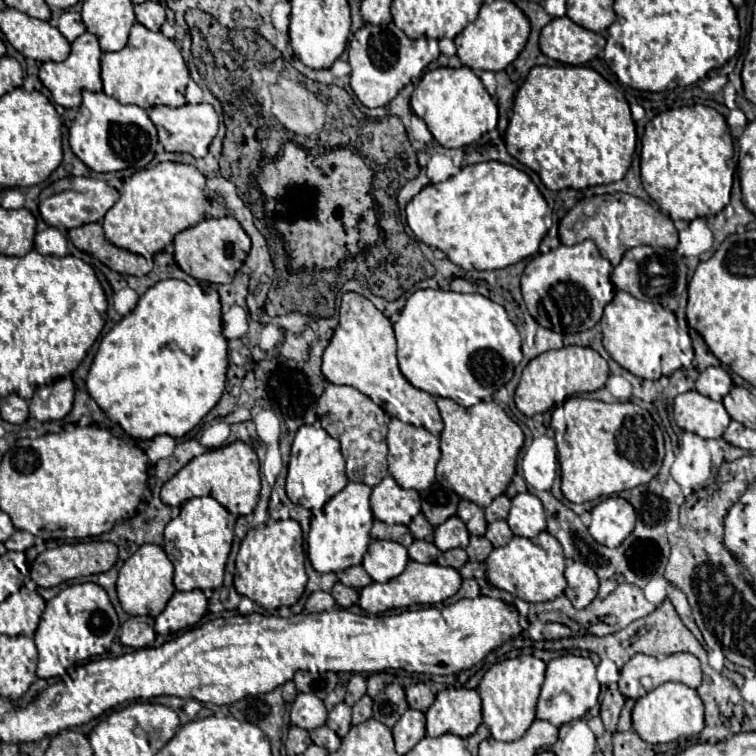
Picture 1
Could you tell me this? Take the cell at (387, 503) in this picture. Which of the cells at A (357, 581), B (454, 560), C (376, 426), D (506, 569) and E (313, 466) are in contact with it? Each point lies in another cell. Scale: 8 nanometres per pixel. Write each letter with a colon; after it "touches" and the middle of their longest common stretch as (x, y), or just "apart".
A: apart
B: apart
C: touches (381, 480)
D: apart
E: apart

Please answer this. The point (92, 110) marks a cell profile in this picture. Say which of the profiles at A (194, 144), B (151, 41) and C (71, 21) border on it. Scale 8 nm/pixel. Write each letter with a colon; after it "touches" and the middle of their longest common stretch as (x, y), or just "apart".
A: touches (155, 128)
B: touches (124, 103)
C: apart

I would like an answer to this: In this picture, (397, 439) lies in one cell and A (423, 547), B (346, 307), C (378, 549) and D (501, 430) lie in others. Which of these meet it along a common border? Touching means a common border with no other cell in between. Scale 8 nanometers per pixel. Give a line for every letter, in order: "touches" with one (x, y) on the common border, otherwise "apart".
A: apart
B: touches (415, 425)
C: apart
D: touches (439, 458)

